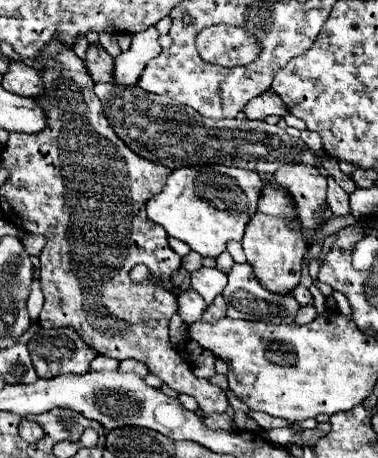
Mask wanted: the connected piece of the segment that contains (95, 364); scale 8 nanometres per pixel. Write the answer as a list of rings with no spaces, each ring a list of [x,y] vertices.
[[[101,354],[91,362],[91,370],[117,370],[117,366],[119,366],[117,360],[105,358],[105,356],[101,356]]]

